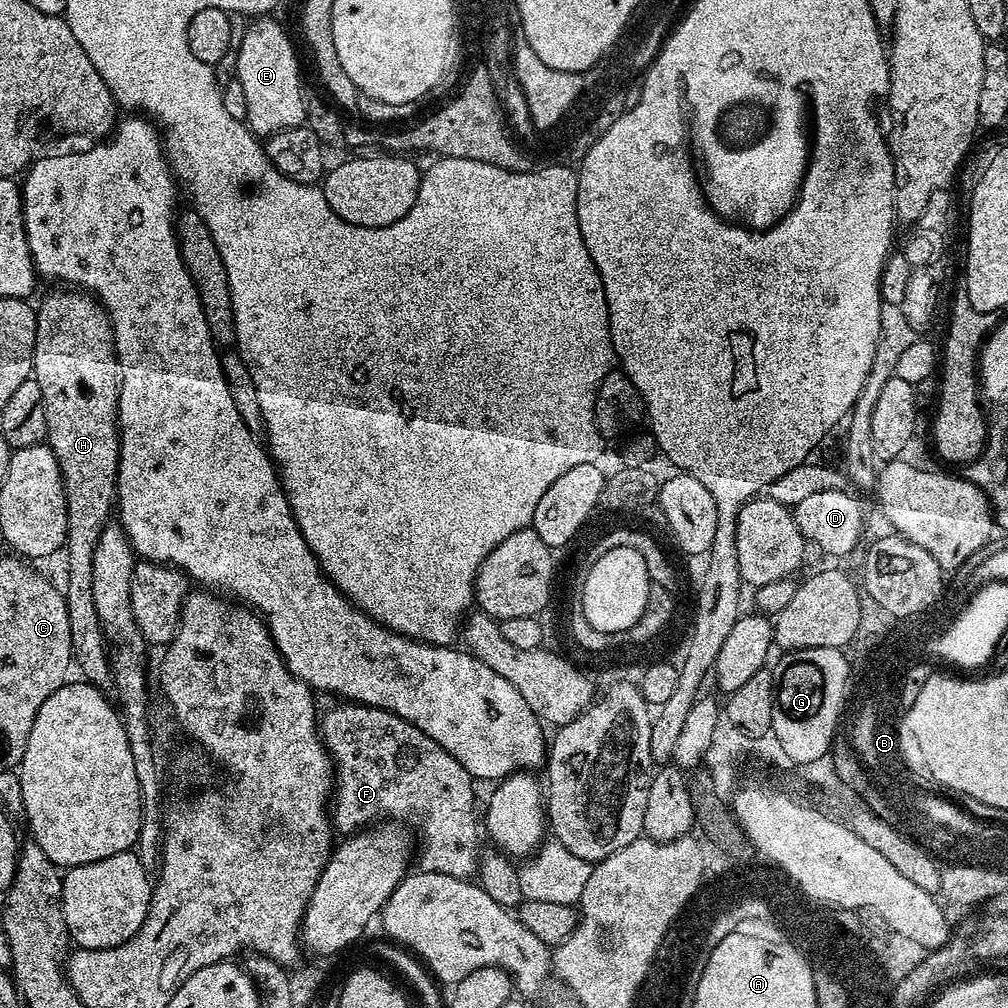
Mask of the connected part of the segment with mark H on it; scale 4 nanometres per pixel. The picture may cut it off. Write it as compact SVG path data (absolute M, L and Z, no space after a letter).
M60 290L64 292L52 292L45 298L36 308L36 345L34 346L34 354L32 355L32 376L38 382L38 390L42 390L42 406L46 414L46 430L48 435L46 443L51 448L54 458L60 467L60 473L64 479L64 497L66 498L66 538L64 539L66 554L66 568L68 574L66 576L66 584L70 589L65 589L65 600L67 602L67 613L70 616L70 640L73 663L84 674L83 679L97 689L108 699L115 699L117 687L114 686L113 674L111 670L111 659L108 653L108 646L104 639L104 632L101 630L101 624L98 622L97 610L94 608L94 596L92 590L93 584L93 552L94 546L98 544L98 538L102 534L102 530L110 523L111 514L114 512L114 501L116 500L116 471L118 470L118 462L120 461L120 425L118 417L118 402L120 401L120 357L116 355L116 343L114 342L114 334L112 333L112 323L108 317L108 311L100 305L99 300L95 296L83 290Z

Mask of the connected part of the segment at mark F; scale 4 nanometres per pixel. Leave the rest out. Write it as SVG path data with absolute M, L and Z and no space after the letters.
M340 702L337 708L330 709L325 716L323 713L319 725L320 739L328 747L328 753L332 755L334 765L334 795L330 800L330 819L337 833L352 834L357 830L363 829L365 826L375 825L385 818L392 822L405 822L410 826L413 826L412 824L420 824L420 836L418 832L418 864L420 860L419 867L423 871L450 874L454 878L462 878L463 880L472 880L477 875L482 855L481 849L479 850L480 836L482 840L482 828L478 823L478 812L477 816L475 812L476 792L472 789L474 777L466 771L462 766L462 762L458 762L458 758L454 758L442 746L438 746L438 742L434 742L434 738L430 738L422 730L418 730L418 726L406 722L401 716L397 716L395 712L388 712L384 708L369 708L366 704Z

